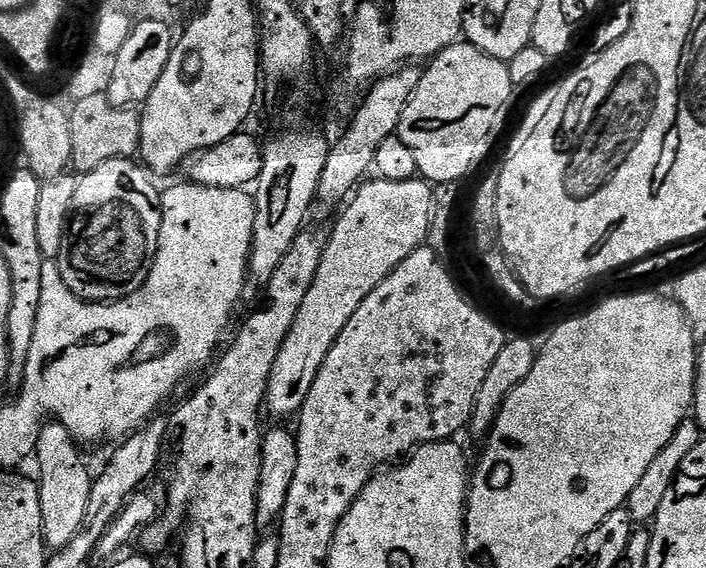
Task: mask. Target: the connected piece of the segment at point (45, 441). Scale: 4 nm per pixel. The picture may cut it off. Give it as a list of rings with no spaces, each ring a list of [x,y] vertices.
[[[50,420],[41,425],[34,461],[38,464],[38,483],[42,502],[45,545],[52,550],[66,546],[81,528],[90,502],[93,475],[82,463],[78,444],[60,423]]]

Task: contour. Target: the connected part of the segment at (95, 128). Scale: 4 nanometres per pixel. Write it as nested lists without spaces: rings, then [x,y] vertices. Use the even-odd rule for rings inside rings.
[[[105,93],[81,95],[77,102],[68,112],[71,139],[71,167],[77,173],[83,174],[90,170],[98,170],[102,162],[111,160],[130,160],[139,153],[140,135],[140,112],[131,108],[119,108],[109,102]]]

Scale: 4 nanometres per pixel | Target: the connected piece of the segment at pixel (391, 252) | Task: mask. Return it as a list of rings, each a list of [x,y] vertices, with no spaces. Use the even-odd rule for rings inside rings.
[[[372,178],[361,183],[351,199],[347,201],[344,210],[345,212],[337,218],[336,224],[331,225],[332,233],[322,254],[318,274],[314,274],[314,282],[310,282],[310,290],[306,290],[306,298],[302,298],[298,318],[294,318],[294,326],[290,326],[290,334],[286,334],[286,342],[282,342],[282,350],[278,350],[278,358],[274,358],[274,367],[270,369],[263,411],[267,415],[269,412],[276,422],[288,422],[284,420],[290,419],[291,416],[293,419],[299,413],[306,402],[306,394],[310,394],[310,386],[314,386],[314,378],[318,378],[318,370],[322,370],[322,362],[326,354],[330,354],[330,346],[334,346],[346,322],[354,318],[354,310],[358,310],[358,306],[366,302],[366,298],[372,291],[415,248],[421,247],[427,241],[433,216],[433,185],[423,178],[406,182]]]

